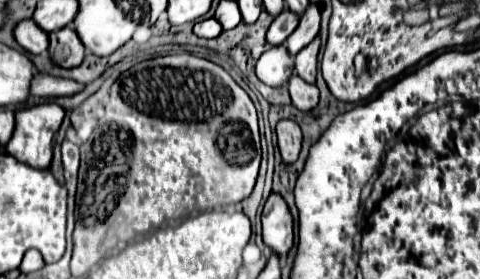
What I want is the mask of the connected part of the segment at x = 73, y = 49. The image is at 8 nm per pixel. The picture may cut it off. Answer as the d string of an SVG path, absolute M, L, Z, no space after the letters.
M73 27L49 33L49 57L59 67L77 67L85 57L85 47Z

